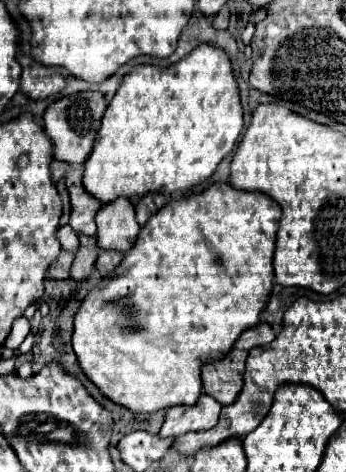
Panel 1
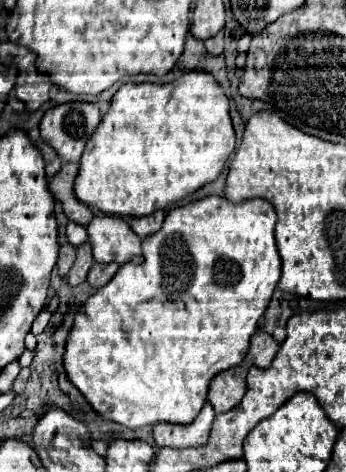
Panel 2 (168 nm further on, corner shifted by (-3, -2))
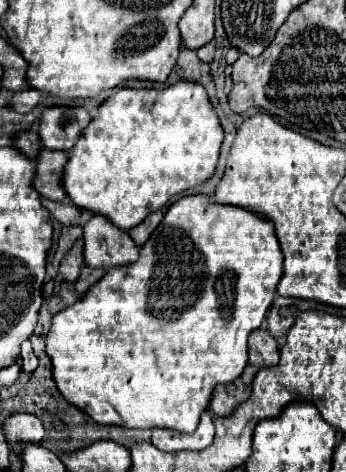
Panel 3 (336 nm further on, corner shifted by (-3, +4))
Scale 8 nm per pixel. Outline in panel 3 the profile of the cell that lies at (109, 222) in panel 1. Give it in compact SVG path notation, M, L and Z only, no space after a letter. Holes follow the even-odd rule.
M92 215L84 225L84 265L122 267L138 259L138 247L128 233L116 229L106 217Z

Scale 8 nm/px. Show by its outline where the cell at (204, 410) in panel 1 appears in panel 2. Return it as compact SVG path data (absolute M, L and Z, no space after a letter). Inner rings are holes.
M206 403L200 411L200 415L194 419L194 423L188 425L176 425L176 423L156 423L154 425L154 441L158 447L200 447L208 443L208 435L212 429L212 421L216 417L216 411L210 403Z

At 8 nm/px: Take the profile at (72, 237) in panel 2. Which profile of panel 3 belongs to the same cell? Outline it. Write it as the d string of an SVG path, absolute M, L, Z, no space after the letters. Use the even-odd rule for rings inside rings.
M42 199L42 201L44 201L44 207L50 211L50 215L54 215L62 225L68 225L74 217L80 215L78 207L64 205L64 203L70 203L70 201L48 201L48 199Z

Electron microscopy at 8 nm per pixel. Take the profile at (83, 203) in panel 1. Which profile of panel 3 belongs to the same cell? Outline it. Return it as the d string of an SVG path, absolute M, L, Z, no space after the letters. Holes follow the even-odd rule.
M40 149L36 157L36 169L34 169L34 189L52 201L64 201L66 193L62 189L62 169L68 161L68 155L64 151L48 151Z

